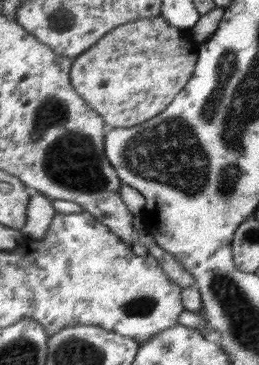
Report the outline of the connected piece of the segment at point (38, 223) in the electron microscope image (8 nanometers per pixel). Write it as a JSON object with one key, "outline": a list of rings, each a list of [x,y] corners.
{"outline":[[[32,191],[27,209],[28,219],[21,229],[24,239],[43,239],[56,213],[51,198],[41,192]]]}

